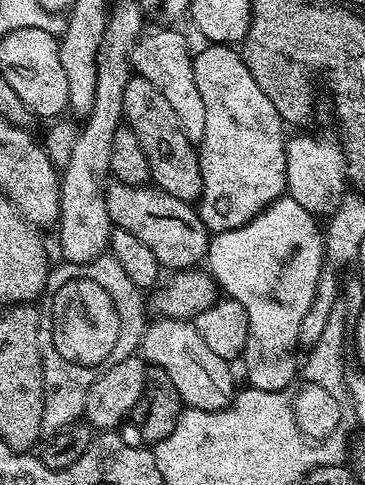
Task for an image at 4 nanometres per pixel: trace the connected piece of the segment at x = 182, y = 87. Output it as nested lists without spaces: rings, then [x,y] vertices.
[[[161,28],[150,36],[142,35],[129,53],[129,63],[136,75],[147,78],[147,82],[151,82],[151,86],[155,86],[155,90],[167,98],[171,110],[175,110],[175,118],[183,134],[187,134],[189,140],[200,142],[203,138],[205,111],[203,98],[199,98],[199,86],[195,86],[193,56],[186,35],[183,32],[172,32],[169,28]]]

